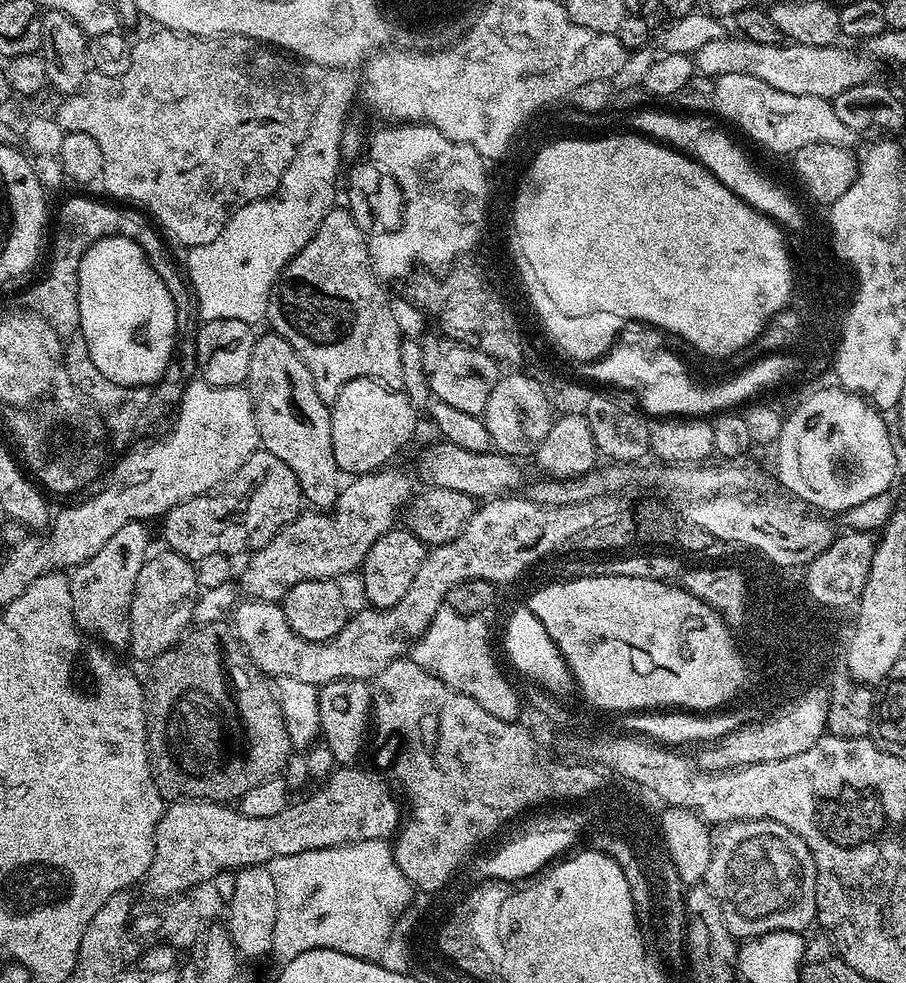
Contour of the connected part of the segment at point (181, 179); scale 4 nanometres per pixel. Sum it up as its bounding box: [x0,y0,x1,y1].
[54,28,325,249]

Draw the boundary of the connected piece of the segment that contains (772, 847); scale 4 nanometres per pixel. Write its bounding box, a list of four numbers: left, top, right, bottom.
[706,820,817,938]

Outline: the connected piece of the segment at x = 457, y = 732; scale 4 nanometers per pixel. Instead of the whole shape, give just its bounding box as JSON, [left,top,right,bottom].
[370,658,594,888]

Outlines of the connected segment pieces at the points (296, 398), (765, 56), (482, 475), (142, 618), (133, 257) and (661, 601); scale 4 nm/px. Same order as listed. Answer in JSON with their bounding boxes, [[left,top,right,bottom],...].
[[246,332,342,511],[694,34,873,101],[415,442,520,498],[128,550,198,662],[78,236,178,388],[526,576,744,708]]

